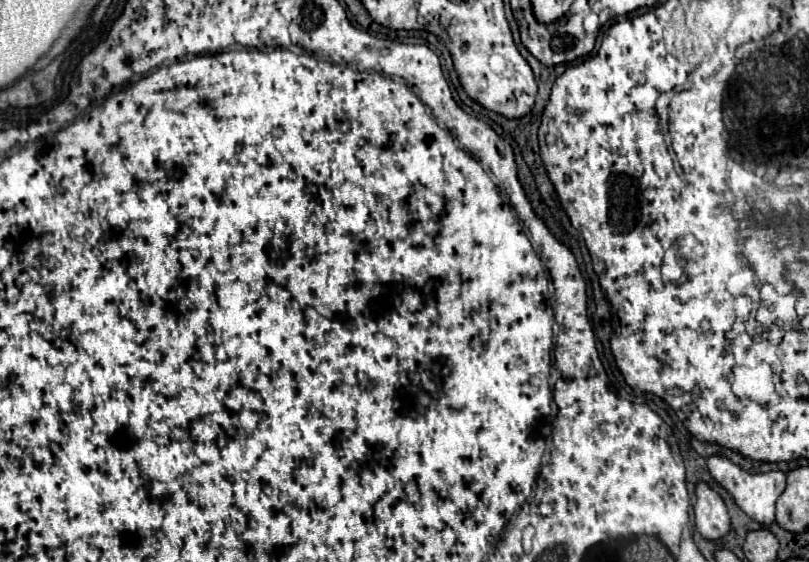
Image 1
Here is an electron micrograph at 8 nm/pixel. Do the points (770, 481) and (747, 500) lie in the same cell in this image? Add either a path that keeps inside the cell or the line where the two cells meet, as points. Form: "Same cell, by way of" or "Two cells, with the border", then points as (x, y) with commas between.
Same cell, by way of (755, 494)

